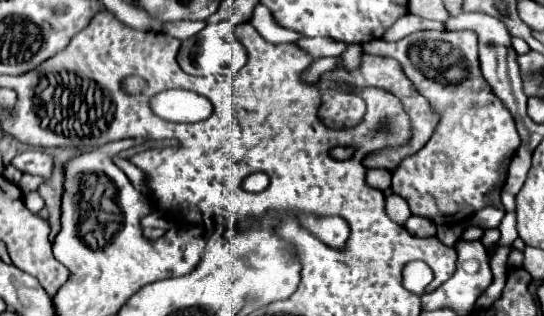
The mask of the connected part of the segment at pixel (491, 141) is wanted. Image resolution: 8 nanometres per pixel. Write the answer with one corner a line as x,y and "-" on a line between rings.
420,31
398,43
386,43
382,39
368,41
366,53
400,61
418,93
442,115
434,135
420,153
404,159
394,171
394,193
408,201
412,215
426,217
434,223
458,223
472,213
490,207
492,201
488,195
502,185
502,167
516,153
520,135
510,111
482,77
478,37
472,31

